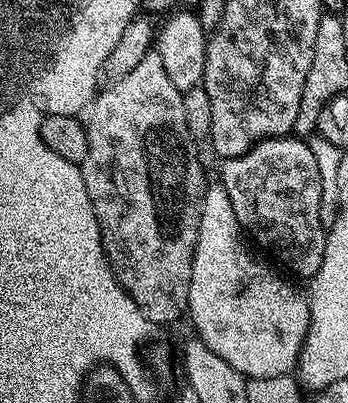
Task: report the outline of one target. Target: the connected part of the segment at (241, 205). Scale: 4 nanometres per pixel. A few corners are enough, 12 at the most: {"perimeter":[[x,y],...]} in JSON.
{"perimeter":[[295,134],[219,165],[240,226],[304,281],[322,265],[322,173]]}

